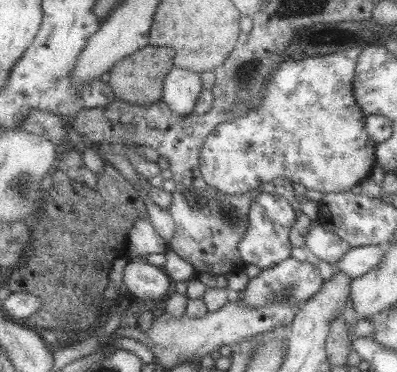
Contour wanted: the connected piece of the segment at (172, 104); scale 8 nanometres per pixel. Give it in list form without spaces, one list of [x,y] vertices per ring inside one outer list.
[[[172,66],[163,81],[161,100],[172,113],[186,115],[192,113],[200,91],[202,85],[199,74]]]

